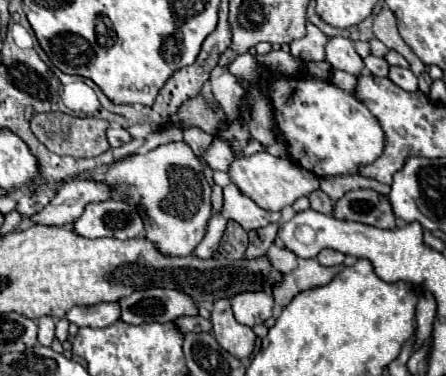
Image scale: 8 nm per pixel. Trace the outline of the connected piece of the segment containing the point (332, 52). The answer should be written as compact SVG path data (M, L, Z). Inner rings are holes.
M345 37L329 39L325 47L325 55L327 55L327 61L333 65L333 69L341 69L351 75L359 75L365 69L363 59L357 55L351 39L345 39Z

